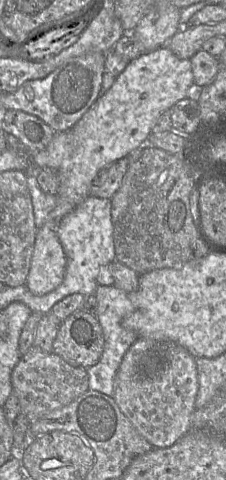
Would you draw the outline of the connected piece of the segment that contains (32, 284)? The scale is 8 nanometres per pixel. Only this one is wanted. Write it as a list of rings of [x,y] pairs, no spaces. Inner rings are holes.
[[[48,226],[38,228],[25,286],[33,295],[44,296],[63,282],[66,266],[57,232]]]

